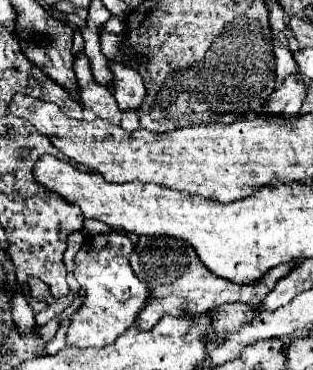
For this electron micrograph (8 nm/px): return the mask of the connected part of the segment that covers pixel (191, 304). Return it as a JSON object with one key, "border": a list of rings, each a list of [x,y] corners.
{"border":[[[139,237],[135,251],[131,253],[131,267],[135,269],[135,275],[139,279],[151,285],[151,293],[155,293],[155,297],[151,297],[151,305],[147,305],[143,315],[139,315],[137,323],[141,329],[151,329],[163,315],[181,315],[187,307],[191,309],[191,313],[205,313],[213,309],[213,305],[221,303],[255,305],[275,287],[279,279],[292,271],[290,264],[282,264],[269,269],[255,283],[236,284],[211,273],[201,263],[195,249],[185,241],[175,241],[175,237]]]}

